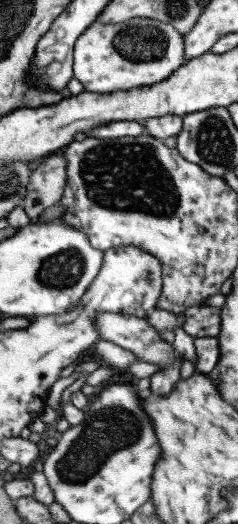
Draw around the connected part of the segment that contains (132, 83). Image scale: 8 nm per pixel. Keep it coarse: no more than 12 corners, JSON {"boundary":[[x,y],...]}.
{"boundary":[[148,18],[94,21],[73,78],[94,93],[168,78],[183,35]]}

